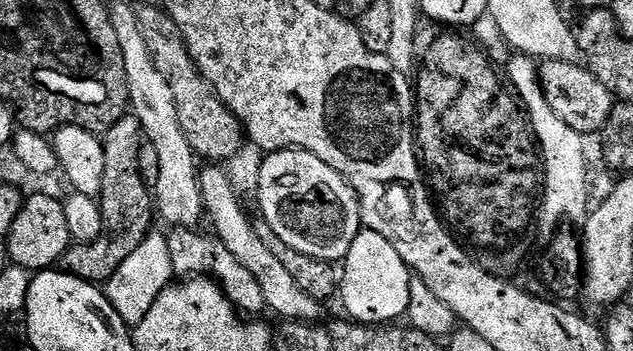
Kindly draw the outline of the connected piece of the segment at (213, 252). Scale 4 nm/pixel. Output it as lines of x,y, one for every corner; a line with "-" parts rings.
174,227
169,230
166,242
172,255
172,267
175,274
182,279
205,275
221,285
222,290
226,292
226,298
234,304
234,308
239,313
243,315
265,314
267,307
264,291
260,291
260,283
256,283
252,271
248,271
248,267
244,267
244,263
240,263
240,259
236,259
236,255
232,255
232,251
228,251
226,244
217,236
201,237
200,234
194,232
198,231
190,227

